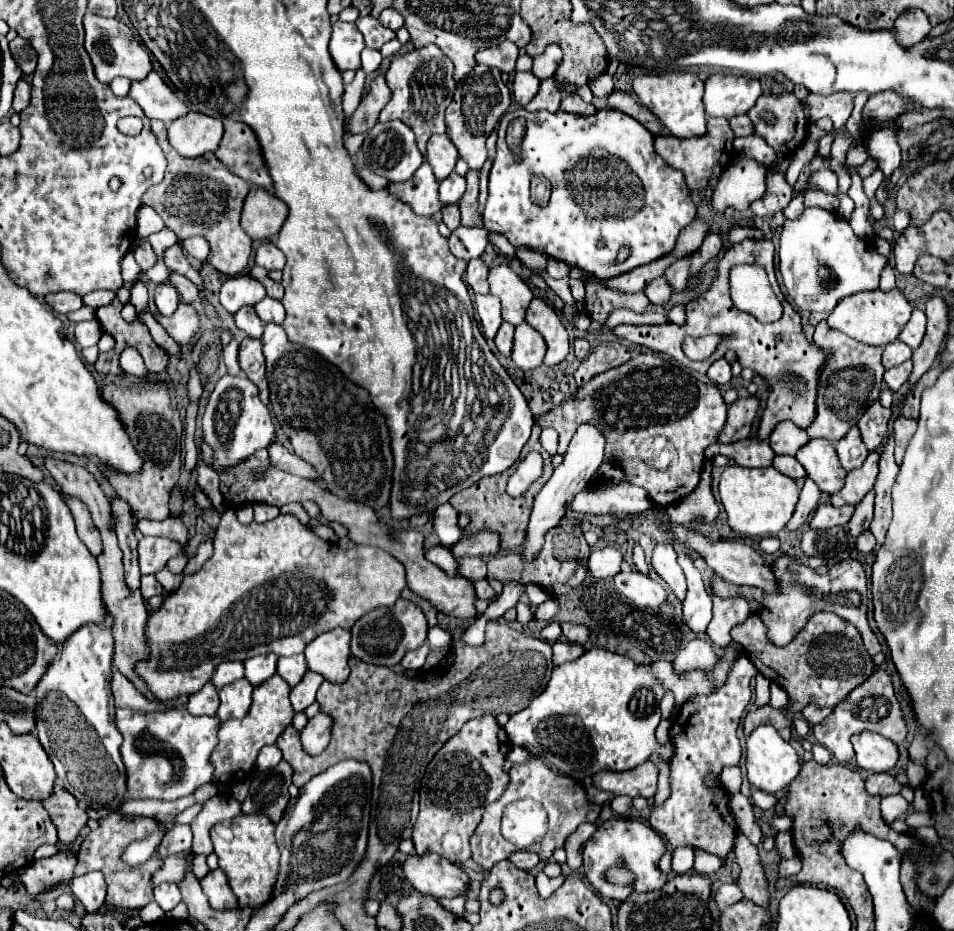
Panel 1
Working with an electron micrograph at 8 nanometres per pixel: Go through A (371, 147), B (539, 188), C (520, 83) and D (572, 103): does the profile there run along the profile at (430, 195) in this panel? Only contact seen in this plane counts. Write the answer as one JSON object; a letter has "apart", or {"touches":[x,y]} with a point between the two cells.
{"A":{"touches":[410,177]},"B":"apart","C":"apart","D":"apart"}

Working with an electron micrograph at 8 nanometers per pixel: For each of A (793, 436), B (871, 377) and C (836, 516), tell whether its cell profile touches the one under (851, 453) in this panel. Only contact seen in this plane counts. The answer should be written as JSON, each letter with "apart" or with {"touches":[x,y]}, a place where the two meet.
{"A":"apart","B":{"touches":[845,434]},"C":"apart"}

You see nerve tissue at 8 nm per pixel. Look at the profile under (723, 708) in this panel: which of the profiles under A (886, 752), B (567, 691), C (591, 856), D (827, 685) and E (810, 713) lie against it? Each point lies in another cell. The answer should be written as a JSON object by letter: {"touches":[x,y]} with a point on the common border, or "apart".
{"A":"apart","B":{"touches":[717,688]},"C":{"touches":[659,834]},"D":{"touches":[751,662]},"E":"apart"}

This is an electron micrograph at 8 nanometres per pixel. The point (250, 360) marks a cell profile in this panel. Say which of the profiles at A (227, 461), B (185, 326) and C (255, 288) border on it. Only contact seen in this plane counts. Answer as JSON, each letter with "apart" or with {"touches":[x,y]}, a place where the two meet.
{"A":{"touches":[249,379]},"B":"apart","C":"apart"}

